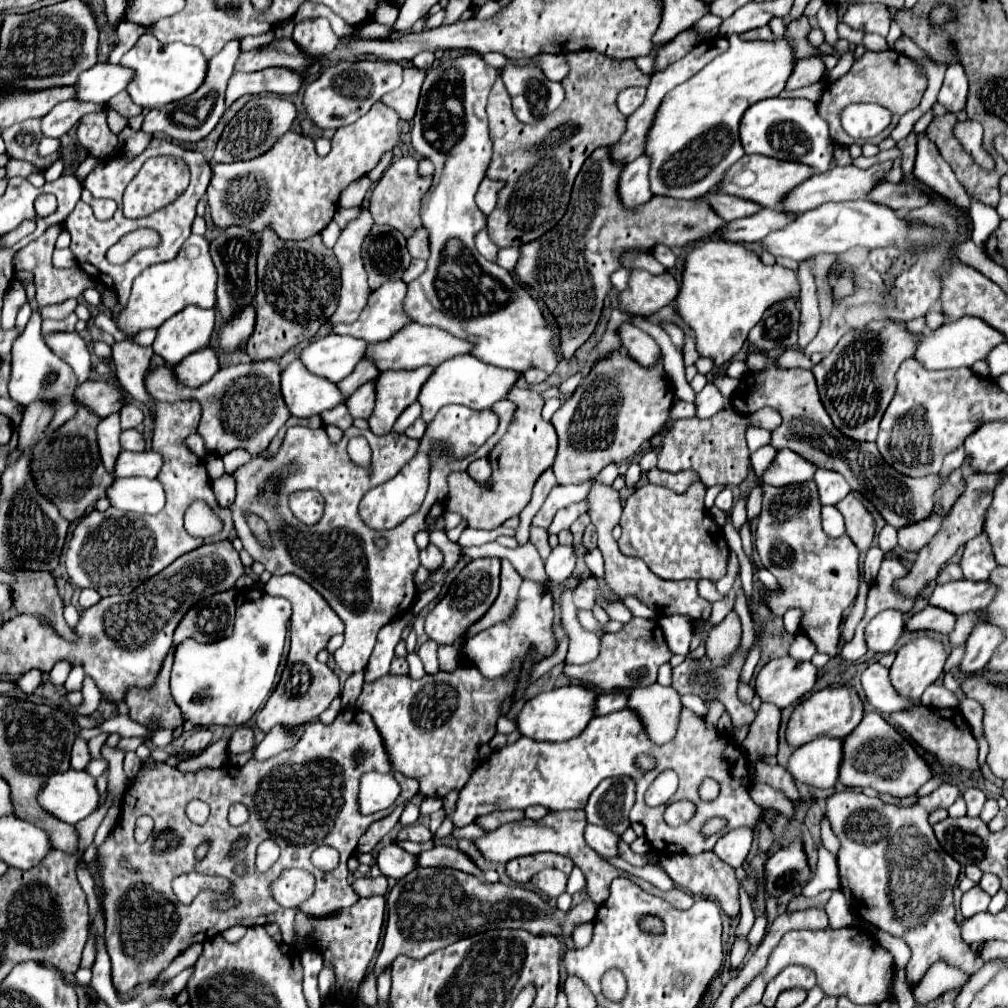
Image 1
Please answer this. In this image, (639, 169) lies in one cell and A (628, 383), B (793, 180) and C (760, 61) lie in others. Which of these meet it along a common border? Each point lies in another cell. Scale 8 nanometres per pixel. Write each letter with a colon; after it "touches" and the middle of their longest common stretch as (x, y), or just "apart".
A: apart
B: apart
C: touches (648, 173)

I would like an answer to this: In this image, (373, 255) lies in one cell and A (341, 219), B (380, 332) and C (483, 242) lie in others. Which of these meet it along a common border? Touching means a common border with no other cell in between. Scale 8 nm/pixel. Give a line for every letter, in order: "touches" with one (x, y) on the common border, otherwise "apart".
A: apart
B: touches (386, 282)
C: apart

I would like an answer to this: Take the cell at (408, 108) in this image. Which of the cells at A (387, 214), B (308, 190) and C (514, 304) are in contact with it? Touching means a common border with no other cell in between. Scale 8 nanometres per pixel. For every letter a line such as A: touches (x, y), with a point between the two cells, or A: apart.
A: apart
B: touches (392, 110)
C: touches (419, 96)

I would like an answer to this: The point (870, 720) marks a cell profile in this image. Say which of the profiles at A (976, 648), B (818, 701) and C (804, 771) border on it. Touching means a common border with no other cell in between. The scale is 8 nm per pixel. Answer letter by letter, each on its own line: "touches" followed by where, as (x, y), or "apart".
A: apart
B: touches (854, 727)
C: touches (841, 762)

